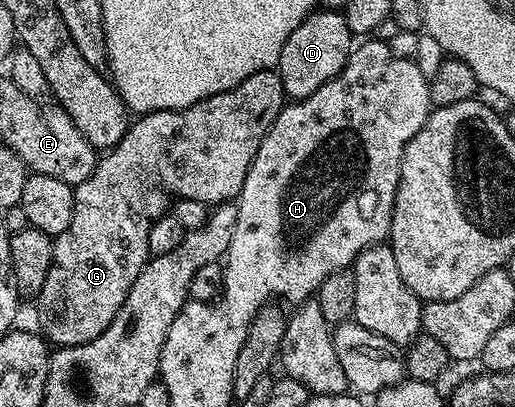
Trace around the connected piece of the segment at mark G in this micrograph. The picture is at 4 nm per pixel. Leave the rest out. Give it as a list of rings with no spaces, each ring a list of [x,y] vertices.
[[[276,70],[256,71],[251,73],[251,77],[247,77],[247,81],[239,81],[239,85],[235,85],[235,89],[227,89],[223,93],[215,93],[187,109],[152,111],[149,115],[134,118],[130,122],[129,132],[112,149],[106,150],[98,158],[97,168],[93,170],[91,177],[87,177],[87,181],[83,181],[78,187],[73,189],[75,213],[71,213],[71,225],[67,225],[67,229],[63,229],[63,233],[59,233],[53,239],[51,269],[47,273],[47,281],[43,281],[43,289],[38,293],[35,300],[37,319],[41,322],[42,329],[40,328],[40,330],[43,332],[44,338],[57,347],[70,347],[71,345],[83,345],[87,341],[99,337],[99,333],[103,333],[103,329],[107,329],[107,325],[111,325],[115,313],[119,313],[119,309],[123,305],[131,285],[135,285],[135,277],[139,277],[139,273],[143,273],[145,264],[151,258],[147,249],[147,237],[151,233],[151,225],[155,225],[155,221],[159,216],[166,214],[167,208],[171,203],[169,195],[173,195],[172,197],[177,199],[199,201],[206,205],[216,205],[236,200],[243,189],[243,181],[251,169],[251,161],[255,161],[255,153],[259,153],[259,145],[263,145],[267,133],[273,127],[275,117],[279,117],[279,113],[286,102],[287,96],[283,89],[283,81]]]

